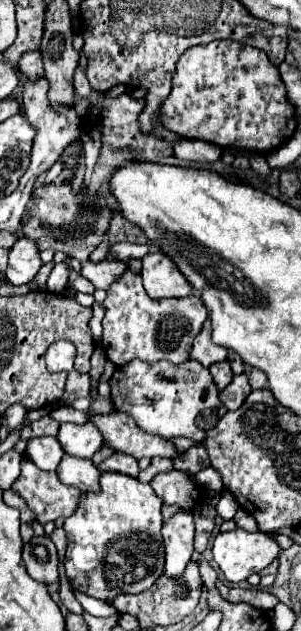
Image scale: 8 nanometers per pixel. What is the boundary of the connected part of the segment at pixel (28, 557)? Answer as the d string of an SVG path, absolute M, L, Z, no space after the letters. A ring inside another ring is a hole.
M33 537L23 545L23 561L27 573L39 583L57 583L59 581L59 559L55 545L49 537Z

